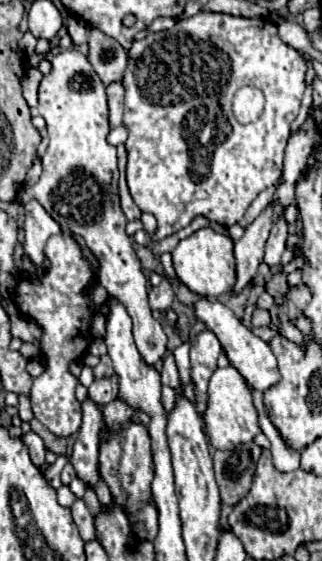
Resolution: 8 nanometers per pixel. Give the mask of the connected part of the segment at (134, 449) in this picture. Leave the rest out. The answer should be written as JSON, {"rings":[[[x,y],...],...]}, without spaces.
{"rings":[[[120,399],[102,407],[106,427],[112,429],[112,439],[100,445],[100,475],[108,483],[114,501],[128,513],[130,523],[134,527],[134,535],[138,539],[154,541],[158,533],[158,519],[156,519],[156,507],[150,493],[150,481],[154,477],[150,437],[144,425],[136,425],[130,421],[132,413],[134,409],[130,409]]]}

